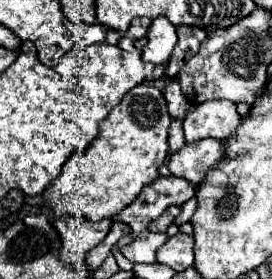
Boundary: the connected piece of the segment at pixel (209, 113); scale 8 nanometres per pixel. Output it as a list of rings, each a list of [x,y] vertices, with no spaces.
[[[211,99],[211,103],[199,103],[199,105],[193,105],[183,121],[183,129],[185,129],[185,139],[187,143],[193,143],[193,141],[201,141],[201,139],[219,139],[219,141],[225,141],[239,125],[241,121],[241,115],[237,113],[235,109],[235,103],[227,103],[225,99]]]

